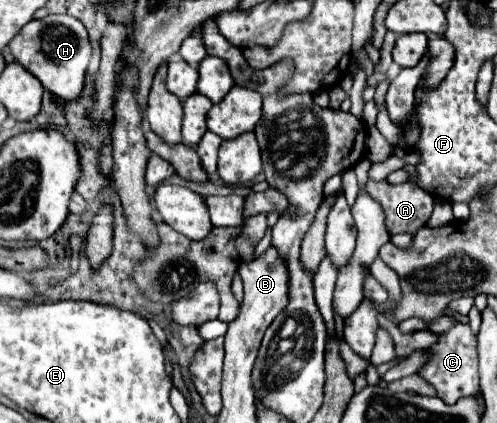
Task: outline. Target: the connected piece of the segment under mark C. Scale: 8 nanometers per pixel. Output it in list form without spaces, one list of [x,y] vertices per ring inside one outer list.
[[[455,322],[447,332],[439,334],[437,344],[429,346],[427,352],[431,354],[431,358],[419,368],[417,374],[437,390],[437,396],[445,404],[455,404],[463,396],[481,394],[477,370],[477,336],[473,336],[469,324]]]

